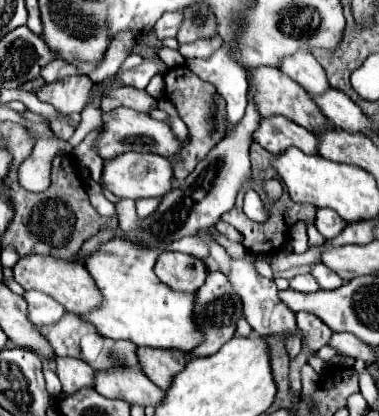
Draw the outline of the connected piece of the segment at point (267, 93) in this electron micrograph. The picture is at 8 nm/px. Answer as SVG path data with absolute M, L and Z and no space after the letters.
M260 66L252 70L252 98L258 104L260 114L266 118L270 118L272 114L282 114L284 118L290 118L292 122L298 122L298 126L306 126L306 130L310 130L312 134L318 136L318 130L322 130L322 126L330 126L332 122L328 118L324 118L322 110L318 110L318 106L314 106L312 96L302 90L302 86L298 86L292 78L286 78L286 74L282 74L278 68L268 68L268 66Z

